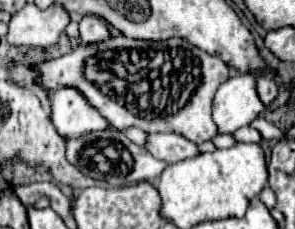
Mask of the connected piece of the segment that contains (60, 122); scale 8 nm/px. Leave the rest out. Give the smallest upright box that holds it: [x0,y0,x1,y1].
[52,87,108,139]

